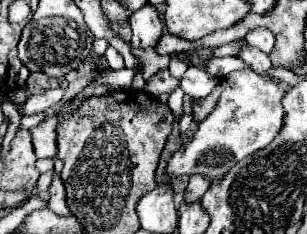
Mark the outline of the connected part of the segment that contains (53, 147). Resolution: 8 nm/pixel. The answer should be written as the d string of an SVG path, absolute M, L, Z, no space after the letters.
M55 116L43 120L39 126L31 128L32 144L35 155L39 158L53 158L57 155L57 124L59 120Z

